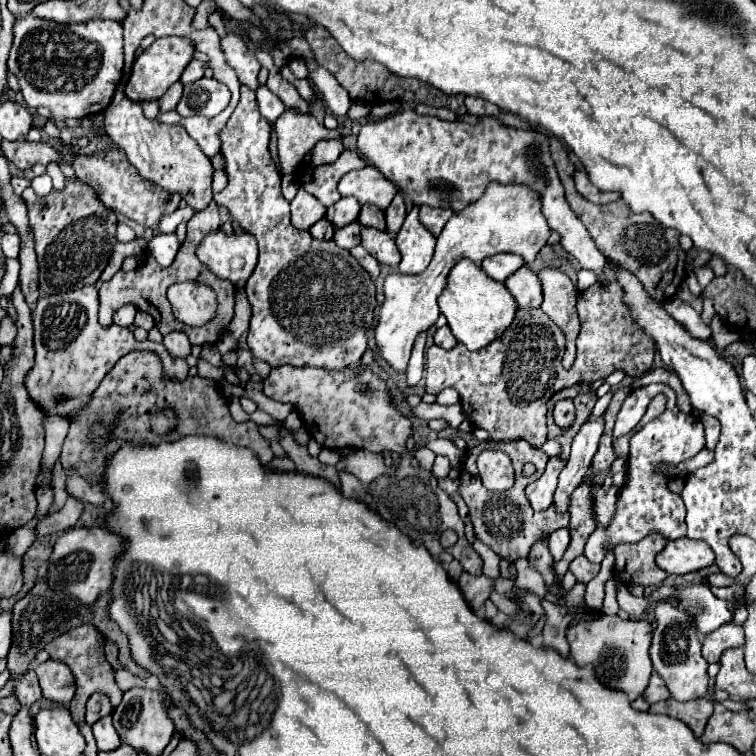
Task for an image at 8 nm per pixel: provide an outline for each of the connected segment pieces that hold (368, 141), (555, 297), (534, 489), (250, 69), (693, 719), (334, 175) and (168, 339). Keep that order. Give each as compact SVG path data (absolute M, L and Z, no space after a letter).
M406 108L382 120L362 124L358 132L358 150L368 164L376 166L388 180L398 184L418 206L428 204L432 208L458 212L478 200L492 180L502 184L528 184L542 194L542 214L548 226L562 236L562 248L574 254L582 268L594 270L598 284L608 284L602 274L606 258L600 256L588 230L564 200L564 188L560 186L556 166L550 158L546 134L508 128L488 116L472 126L468 122L446 122L436 116L422 116Z
M542 268L538 272L538 278L542 282L542 312L546 312L552 322L556 322L564 334L566 334L566 354L564 354L564 368L569 369L576 358L576 346L574 340L577 339L580 330L580 318L576 312L576 298L578 290L572 284L572 280L560 272L558 268Z
M550 456L544 474L536 482L528 484L526 494L528 494L534 510L546 510L552 504L552 496L554 496L556 484L558 484L558 474L562 472L564 464L566 462L560 456Z
M226 34L222 38L222 52L226 54L228 64L236 70L238 80L244 86L256 90L260 86L260 82L258 82L260 62L256 60L256 54L248 46L248 42L240 34Z
M668 698L664 702L664 710L662 710L662 702L656 702L650 706L652 714L666 714L672 716L676 720L682 720L696 738L702 736L706 722L710 718L710 714L714 712L714 702L708 702L704 698L696 698L696 700L688 700L688 702L678 702L674 698Z
M344 150L340 158L332 164L322 164L322 166L302 166L298 174L298 186L316 196L326 208L338 202L342 196L338 192L338 182L340 178L350 172L350 170L360 170L366 166L366 160L354 152L354 150Z
M170 332L164 336L164 346L170 352L170 356L174 358L186 358L190 354L190 342L188 336L182 332Z

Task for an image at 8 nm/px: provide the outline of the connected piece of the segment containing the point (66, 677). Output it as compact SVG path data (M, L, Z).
M46 660L40 666L34 668L40 680L42 696L50 702L58 702L62 706L68 706L74 698L74 676L70 668L64 662L58 660Z

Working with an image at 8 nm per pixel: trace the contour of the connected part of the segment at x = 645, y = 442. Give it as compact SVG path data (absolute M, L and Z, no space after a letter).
M650 384L638 390L632 390L628 398L654 398L656 394L666 396L666 410L652 422L648 422L640 432L636 432L630 440L630 456L628 456L628 482L624 490L620 490L620 500L616 506L616 516L608 528L596 528L586 544L584 556L593 563L601 563L604 559L604 548L616 546L620 542L638 542L650 532L660 532L668 540L686 536L686 508L678 494L672 494L666 488L668 478L656 472L660 464L680 464L693 458L704 448L704 426L698 416L682 414L674 402L674 390L666 384Z

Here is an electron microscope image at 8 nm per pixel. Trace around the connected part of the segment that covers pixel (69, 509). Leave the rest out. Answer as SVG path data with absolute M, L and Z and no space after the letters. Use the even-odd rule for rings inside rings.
M69 496L65 506L51 515L48 514L40 526L38 526L38 536L44 536L44 534L52 534L56 530L64 530L64 528L70 528L78 522L78 518L82 516L82 510L84 510L84 504L76 498Z

